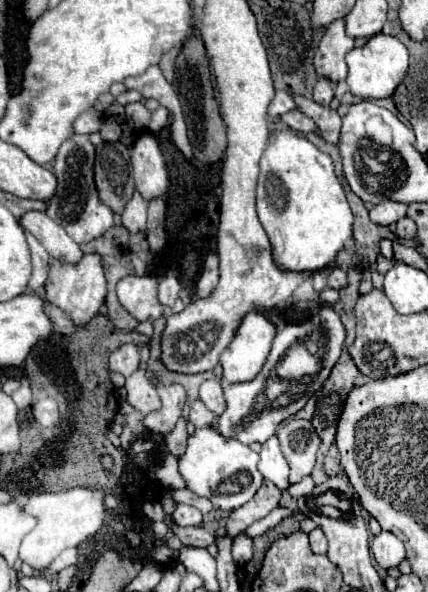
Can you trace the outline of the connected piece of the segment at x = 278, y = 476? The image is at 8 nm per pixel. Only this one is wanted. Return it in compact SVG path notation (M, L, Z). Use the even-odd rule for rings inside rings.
M270 437L260 451L260 463L258 463L258 471L264 475L264 479L272 481L278 489L288 489L288 463L280 451L280 443L278 437Z

